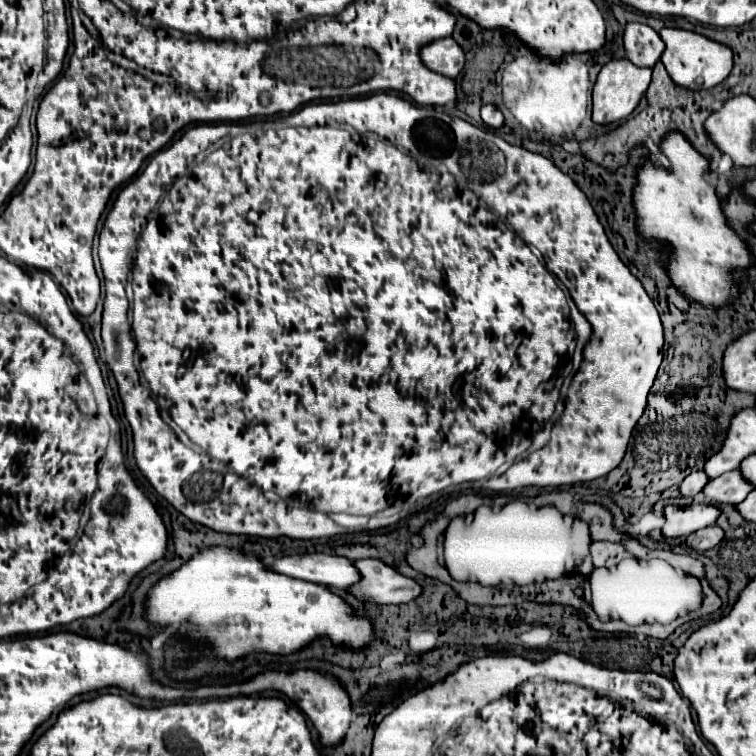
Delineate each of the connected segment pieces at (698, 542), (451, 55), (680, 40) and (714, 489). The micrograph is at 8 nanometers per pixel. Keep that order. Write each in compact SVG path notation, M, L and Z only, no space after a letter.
M708 526L708 528L702 528L702 530L694 532L694 534L690 534L690 536L686 538L686 544L688 544L692 550L696 550L696 552L706 552L706 550L714 548L716 544L720 544L720 542L722 542L722 536L724 536L722 528L718 528L718 526Z
M454 38L434 40L432 44L422 48L420 56L422 56L422 62L430 70L442 72L444 76L450 76L450 78L456 78L466 64L464 50L460 48L460 44Z
M662 28L660 38L666 44L662 62L664 62L670 78L684 88L690 88L690 90L712 88L712 86L724 82L732 70L732 50L720 42L714 42L702 34L678 30L678 28Z
M740 470L734 472L726 472L714 480L710 480L702 494L718 504L740 504L750 492L752 492L754 484L750 484Z

